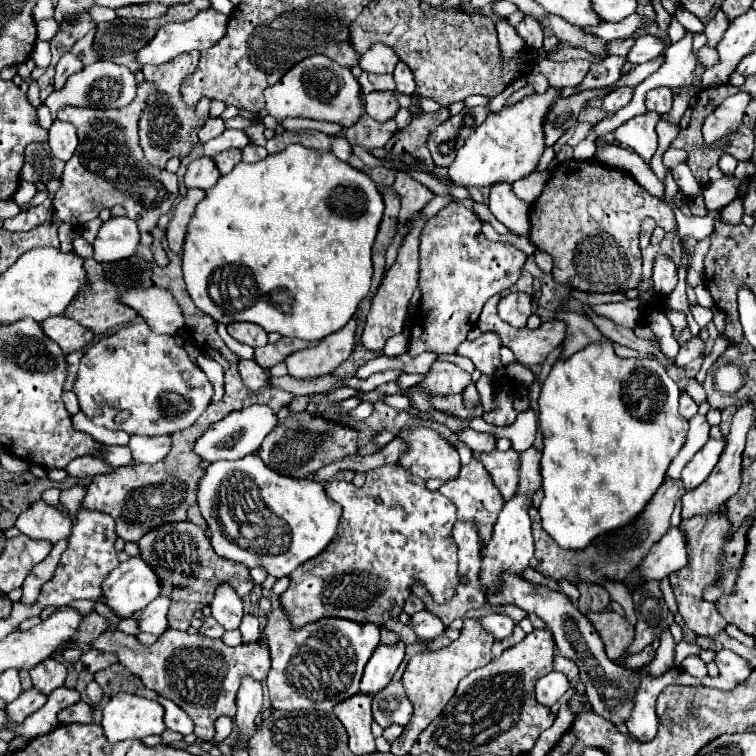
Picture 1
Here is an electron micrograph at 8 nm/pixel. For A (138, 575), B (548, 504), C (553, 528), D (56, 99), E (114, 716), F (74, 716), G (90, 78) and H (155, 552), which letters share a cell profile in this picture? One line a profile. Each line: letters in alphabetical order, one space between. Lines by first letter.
A
B C
D G
E
F
H

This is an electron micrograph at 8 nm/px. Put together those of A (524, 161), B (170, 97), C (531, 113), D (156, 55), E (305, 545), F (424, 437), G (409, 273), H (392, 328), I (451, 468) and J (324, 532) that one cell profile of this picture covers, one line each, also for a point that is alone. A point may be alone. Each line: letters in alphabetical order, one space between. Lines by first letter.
A C
B
D
E J
F I
G H

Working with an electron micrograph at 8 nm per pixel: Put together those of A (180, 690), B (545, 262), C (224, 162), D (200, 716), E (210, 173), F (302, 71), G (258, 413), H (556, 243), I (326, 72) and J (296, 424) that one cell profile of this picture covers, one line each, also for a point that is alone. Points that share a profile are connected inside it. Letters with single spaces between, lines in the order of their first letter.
A D
B
C
E
F I
G
H
J

